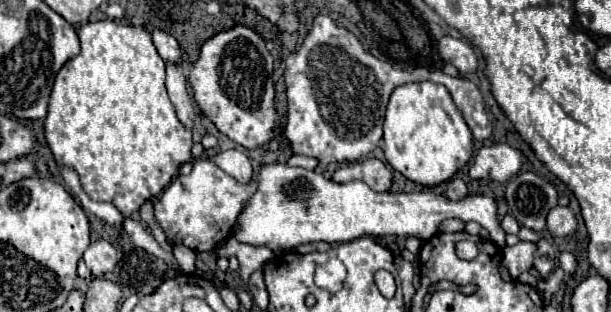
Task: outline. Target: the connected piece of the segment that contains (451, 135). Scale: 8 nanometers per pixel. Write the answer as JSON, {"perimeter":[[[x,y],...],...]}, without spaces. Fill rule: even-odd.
{"perimeter":[[[419,81],[419,83],[405,83],[399,85],[389,99],[387,113],[385,113],[385,123],[383,123],[383,151],[385,159],[393,169],[403,173],[407,179],[419,183],[419,185],[439,185],[447,179],[451,179],[463,165],[473,155],[473,135],[471,129],[467,127],[461,111],[453,103],[449,91],[445,85],[431,83],[431,81]]]}

